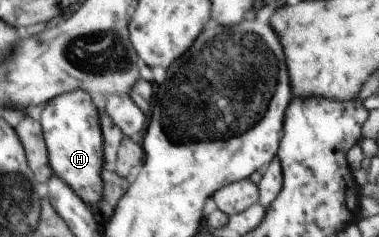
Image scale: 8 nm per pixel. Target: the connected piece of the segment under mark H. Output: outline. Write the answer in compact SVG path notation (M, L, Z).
M73 90L50 100L42 111L41 125L49 145L53 174L60 177L86 204L98 203L102 193L102 133L98 109L86 90Z

